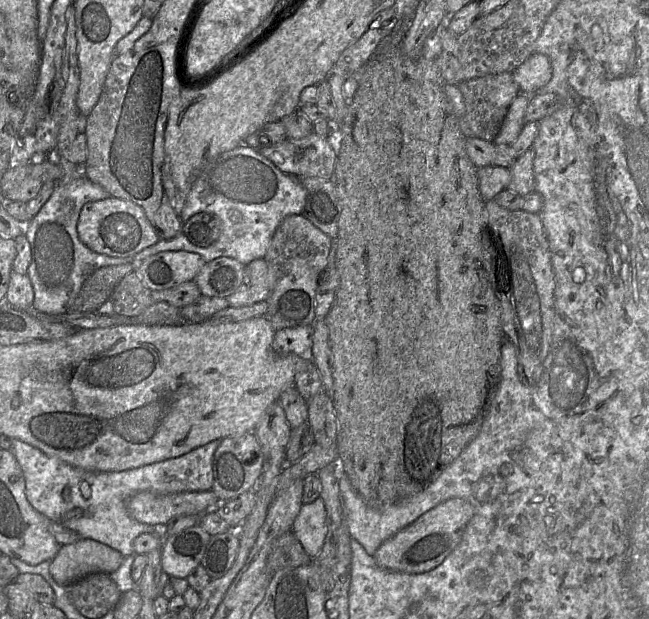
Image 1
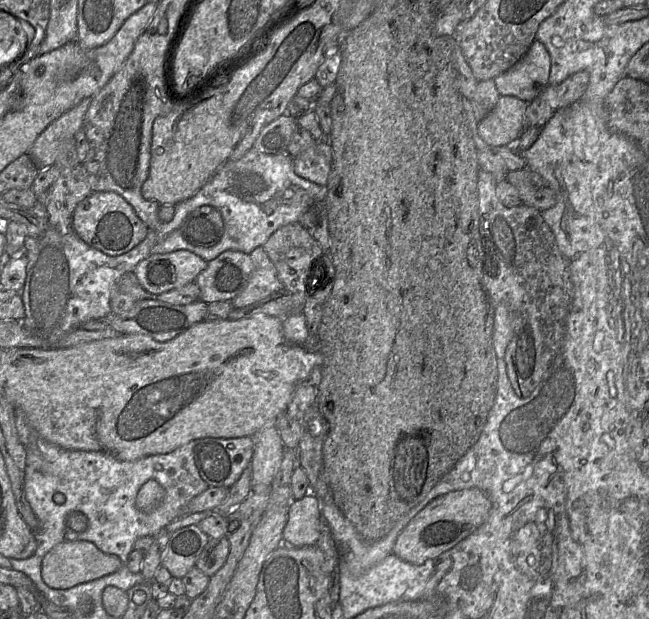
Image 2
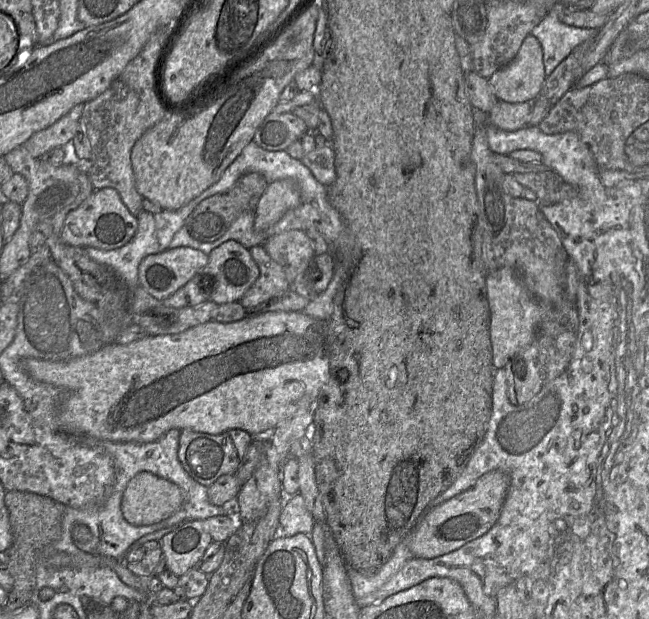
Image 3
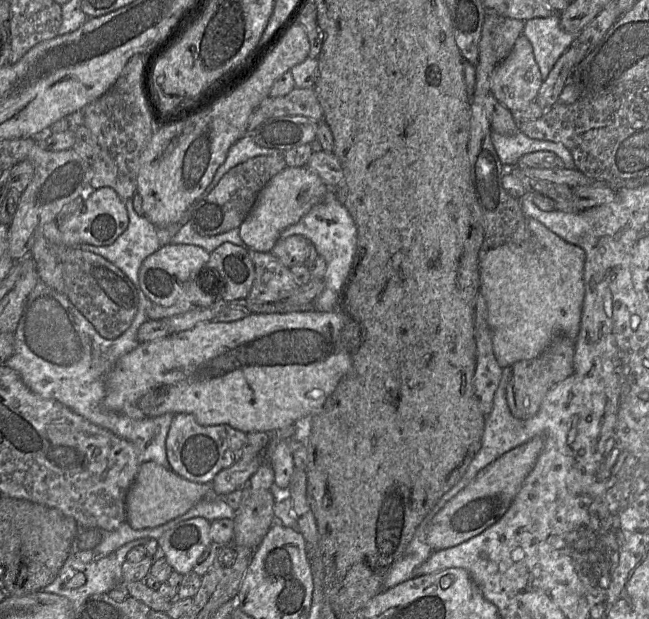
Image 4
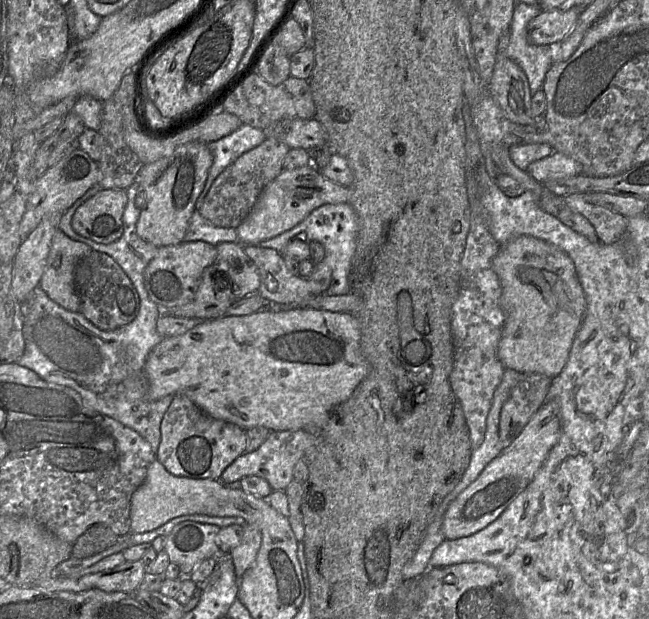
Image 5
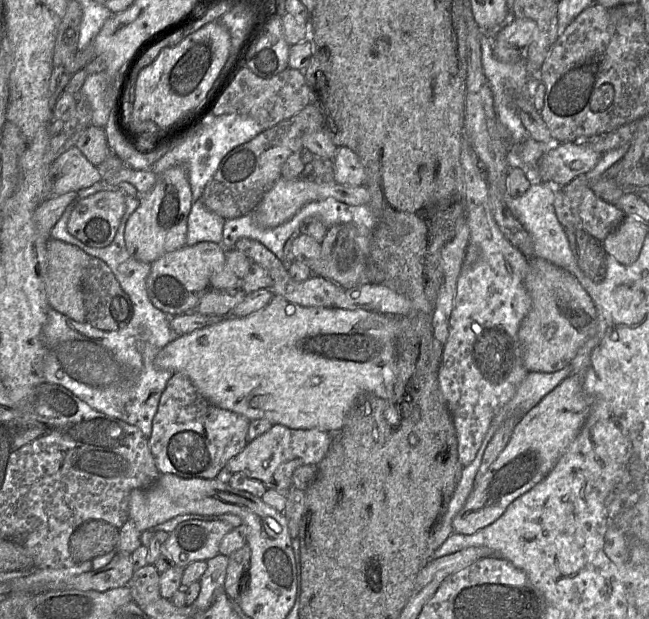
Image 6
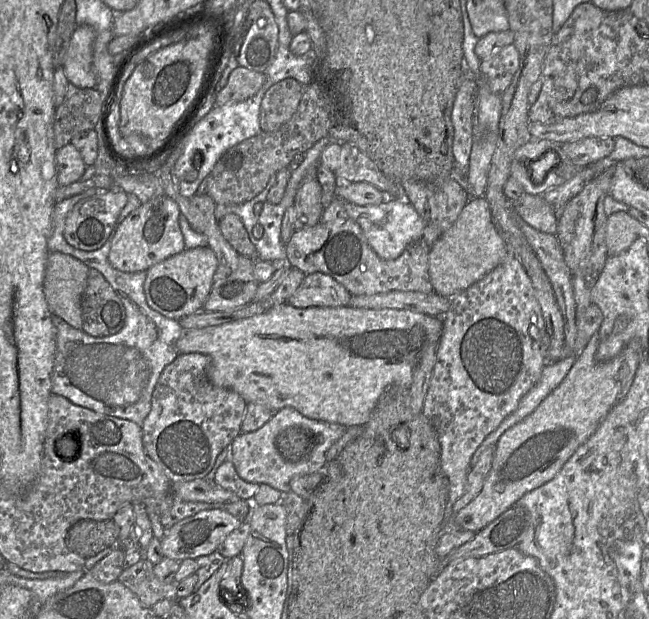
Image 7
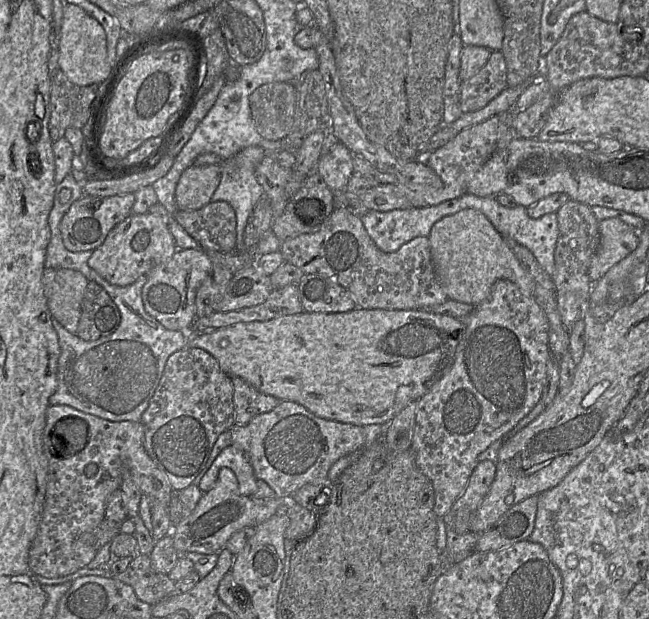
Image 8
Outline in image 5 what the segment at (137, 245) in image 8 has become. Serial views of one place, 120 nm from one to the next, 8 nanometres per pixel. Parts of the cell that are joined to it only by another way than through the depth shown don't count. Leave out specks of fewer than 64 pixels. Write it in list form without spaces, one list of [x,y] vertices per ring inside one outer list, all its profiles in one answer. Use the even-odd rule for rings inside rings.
[[[193,141],[177,146],[154,162],[140,165],[135,181],[144,194],[145,205],[140,209],[136,233],[142,240],[157,248],[183,241],[212,163],[213,157],[207,143]]]

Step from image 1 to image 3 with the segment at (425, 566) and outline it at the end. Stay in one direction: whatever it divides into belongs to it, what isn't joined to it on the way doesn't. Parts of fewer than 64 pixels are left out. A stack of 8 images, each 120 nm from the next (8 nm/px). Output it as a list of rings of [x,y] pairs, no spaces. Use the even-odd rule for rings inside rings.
[[[499,470],[481,476],[467,490],[423,514],[410,535],[413,557],[432,559],[457,550],[487,533],[500,517],[510,487],[510,476]]]

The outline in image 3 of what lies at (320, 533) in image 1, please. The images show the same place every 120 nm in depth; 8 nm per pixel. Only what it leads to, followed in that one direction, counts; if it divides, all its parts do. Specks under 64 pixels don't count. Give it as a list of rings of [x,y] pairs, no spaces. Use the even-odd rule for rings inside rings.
[[[300,494],[285,496],[279,517],[279,531],[281,535],[288,537],[299,533],[309,535],[315,523]]]

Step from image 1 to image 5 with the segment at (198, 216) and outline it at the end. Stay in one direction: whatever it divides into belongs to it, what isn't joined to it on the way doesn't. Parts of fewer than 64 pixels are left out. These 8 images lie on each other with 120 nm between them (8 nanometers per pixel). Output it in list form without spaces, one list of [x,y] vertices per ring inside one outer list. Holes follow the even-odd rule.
[[[266,138],[260,145],[243,153],[217,176],[197,211],[215,227],[236,229],[250,213],[264,187],[282,172],[283,160],[289,150],[290,148],[285,143],[275,138]]]

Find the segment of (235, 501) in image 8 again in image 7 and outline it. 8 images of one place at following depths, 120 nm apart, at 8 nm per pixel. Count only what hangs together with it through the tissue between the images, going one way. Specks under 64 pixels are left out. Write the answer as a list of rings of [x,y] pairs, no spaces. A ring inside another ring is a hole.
[[[209,509],[185,518],[169,529],[161,539],[161,550],[164,557],[181,562],[185,559],[196,559],[215,552],[223,540],[244,521],[223,509]]]

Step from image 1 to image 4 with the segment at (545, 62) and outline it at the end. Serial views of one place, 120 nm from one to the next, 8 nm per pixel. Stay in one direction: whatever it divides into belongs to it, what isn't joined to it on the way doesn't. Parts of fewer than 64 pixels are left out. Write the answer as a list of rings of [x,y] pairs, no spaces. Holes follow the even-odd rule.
[[[521,35],[510,54],[494,69],[491,94],[514,113],[527,109],[536,100],[542,83],[532,44]]]

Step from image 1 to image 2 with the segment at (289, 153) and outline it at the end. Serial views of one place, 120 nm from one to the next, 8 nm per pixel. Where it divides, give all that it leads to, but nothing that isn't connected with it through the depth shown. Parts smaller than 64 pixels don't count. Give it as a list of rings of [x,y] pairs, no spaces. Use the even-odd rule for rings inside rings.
[[[327,139],[315,141],[308,149],[293,158],[294,171],[321,187],[327,187],[332,168],[333,151]]]

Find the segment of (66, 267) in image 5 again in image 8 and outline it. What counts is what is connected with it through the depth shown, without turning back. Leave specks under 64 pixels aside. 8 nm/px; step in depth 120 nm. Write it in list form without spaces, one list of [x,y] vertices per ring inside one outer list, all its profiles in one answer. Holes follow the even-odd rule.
[[[45,268],[43,285],[52,317],[70,333],[78,331],[89,280],[79,271]]]

